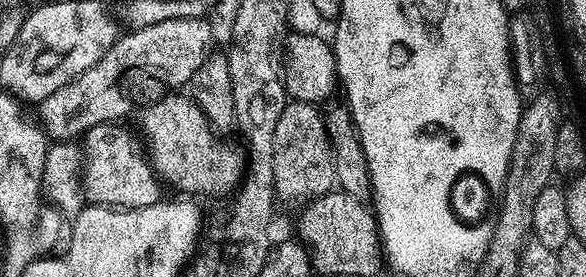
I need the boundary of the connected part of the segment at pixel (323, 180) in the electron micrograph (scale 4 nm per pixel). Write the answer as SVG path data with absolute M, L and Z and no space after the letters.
M288 100L287 106L281 112L281 117L277 121L277 129L273 133L273 175L275 176L275 192L280 198L283 197L307 197L306 199L314 199L322 197L325 193L330 193L336 188L337 178L335 175L335 155L332 152L331 139L327 134L327 123L322 112L318 113L316 106L310 101Z

